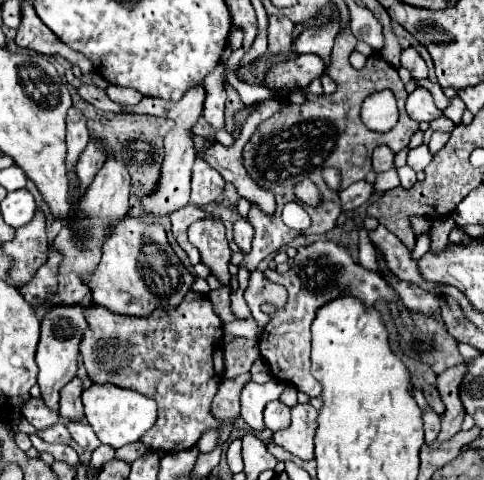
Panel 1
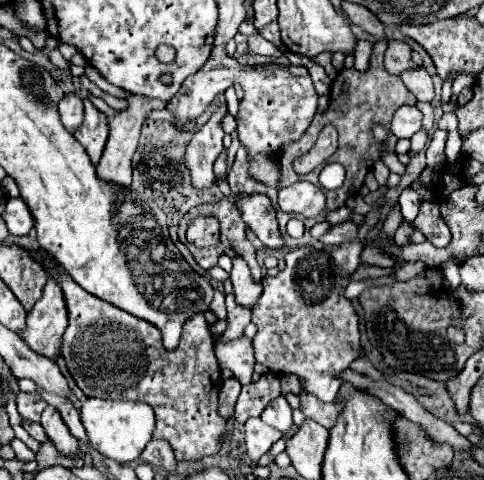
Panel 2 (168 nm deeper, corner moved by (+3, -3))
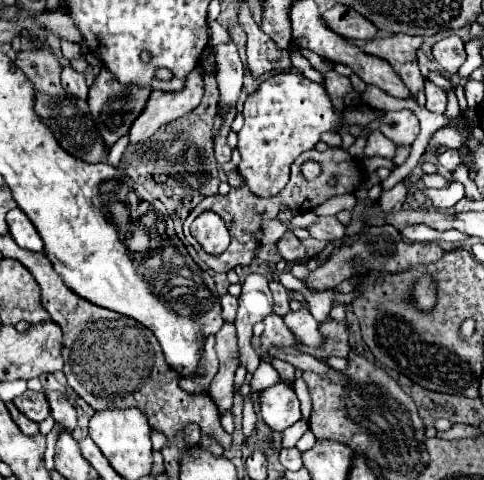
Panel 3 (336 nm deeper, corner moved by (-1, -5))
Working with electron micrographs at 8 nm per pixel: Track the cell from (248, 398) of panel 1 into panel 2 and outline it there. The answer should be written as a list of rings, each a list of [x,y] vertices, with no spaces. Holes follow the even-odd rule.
[[[248,418],[248,422],[244,424],[244,434],[246,434],[246,450],[252,464],[256,464],[270,450],[270,446],[282,438],[282,432],[270,428],[260,418]]]

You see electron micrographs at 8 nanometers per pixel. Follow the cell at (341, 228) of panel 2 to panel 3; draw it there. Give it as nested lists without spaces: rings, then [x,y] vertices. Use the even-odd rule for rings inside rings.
[[[320,216],[318,222],[308,228],[308,232],[316,240],[332,242],[332,240],[340,240],[344,236],[344,226],[336,220],[336,216]]]

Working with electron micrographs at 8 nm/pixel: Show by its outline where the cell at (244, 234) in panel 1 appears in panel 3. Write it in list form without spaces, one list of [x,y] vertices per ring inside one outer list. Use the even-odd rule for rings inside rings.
[[[250,274],[242,284],[242,294],[238,298],[240,308],[236,316],[236,330],[240,364],[254,372],[260,364],[260,357],[251,346],[252,326],[262,322],[272,312],[272,294],[268,290],[268,280],[262,274]]]

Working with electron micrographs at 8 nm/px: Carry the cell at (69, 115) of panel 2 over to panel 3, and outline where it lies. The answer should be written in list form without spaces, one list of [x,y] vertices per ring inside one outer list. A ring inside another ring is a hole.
[[[70,66],[62,70],[62,84],[74,96],[80,96],[80,98],[86,98],[88,96],[88,84],[86,84],[84,74],[82,72],[76,72]]]

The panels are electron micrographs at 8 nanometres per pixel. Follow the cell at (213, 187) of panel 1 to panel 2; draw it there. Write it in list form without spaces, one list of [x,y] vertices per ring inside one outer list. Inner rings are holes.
[[[216,108],[212,118],[192,136],[184,152],[184,166],[190,172],[190,184],[194,190],[210,190],[214,184],[212,164],[224,150],[222,146],[222,128],[220,120],[226,114],[226,108]]]

